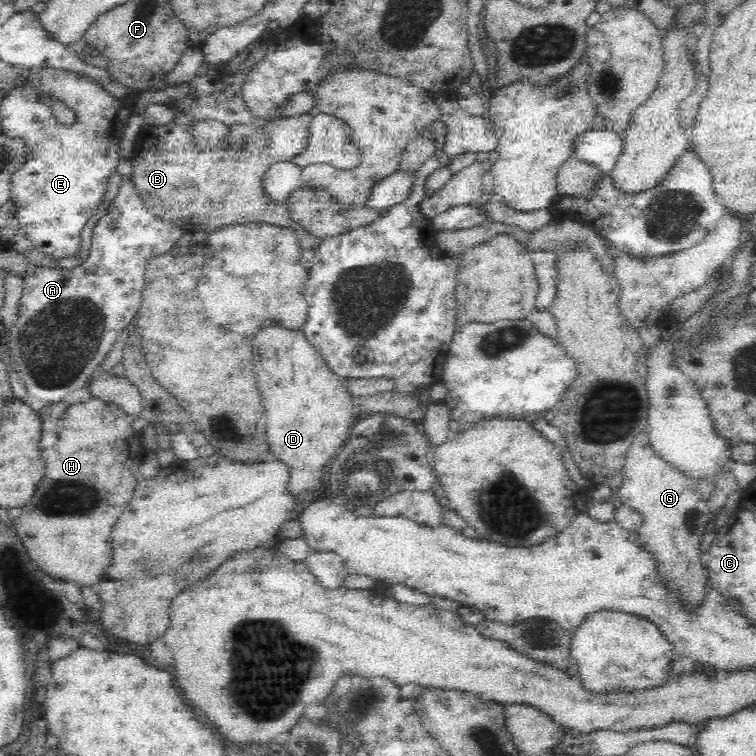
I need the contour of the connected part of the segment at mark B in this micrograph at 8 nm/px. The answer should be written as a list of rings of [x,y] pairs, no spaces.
[[[178,111],[170,122],[163,125],[150,125],[146,122],[137,133],[137,142],[134,144],[132,174],[130,182],[134,192],[143,200],[145,209],[157,219],[174,224],[186,233],[204,231],[208,234],[226,226],[263,223],[278,228],[288,228],[296,233],[302,250],[316,250],[322,246],[322,237],[310,235],[289,218],[286,208],[276,204],[267,197],[263,188],[265,173],[276,163],[292,161],[293,158],[304,152],[308,144],[309,124],[314,112],[286,120],[276,120],[264,128],[252,128],[243,124],[230,126],[228,132],[228,148],[226,150],[204,150],[196,144],[196,135],[192,135],[194,121],[186,111]]]

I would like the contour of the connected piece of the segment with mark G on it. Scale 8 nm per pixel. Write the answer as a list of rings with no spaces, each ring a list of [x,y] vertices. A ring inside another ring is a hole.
[[[640,434],[634,444],[630,446],[621,473],[621,485],[617,487],[616,495],[623,505],[633,508],[641,516],[641,524],[637,528],[639,547],[644,549],[656,565],[657,582],[663,586],[667,594],[671,594],[679,606],[694,614],[698,608],[704,606],[706,600],[706,586],[709,572],[706,568],[706,552],[702,550],[702,538],[706,534],[706,524],[710,522],[708,501],[712,498],[714,482],[708,480],[690,480],[684,478],[677,470],[673,470],[668,463],[658,458],[651,446],[648,446],[648,436]]]

